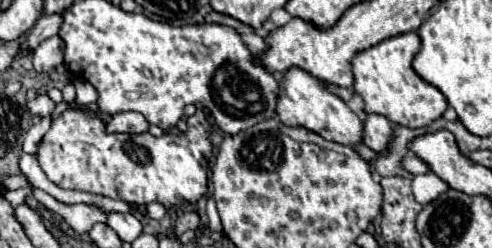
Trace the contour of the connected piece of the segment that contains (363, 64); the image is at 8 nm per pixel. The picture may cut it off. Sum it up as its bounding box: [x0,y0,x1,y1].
[351,33,447,129]

